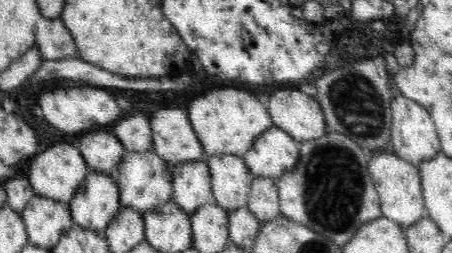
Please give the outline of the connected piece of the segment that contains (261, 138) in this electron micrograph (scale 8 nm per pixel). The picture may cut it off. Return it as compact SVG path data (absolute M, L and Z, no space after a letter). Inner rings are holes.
M273 125L260 134L244 154L244 163L255 177L278 179L299 160L300 142Z

